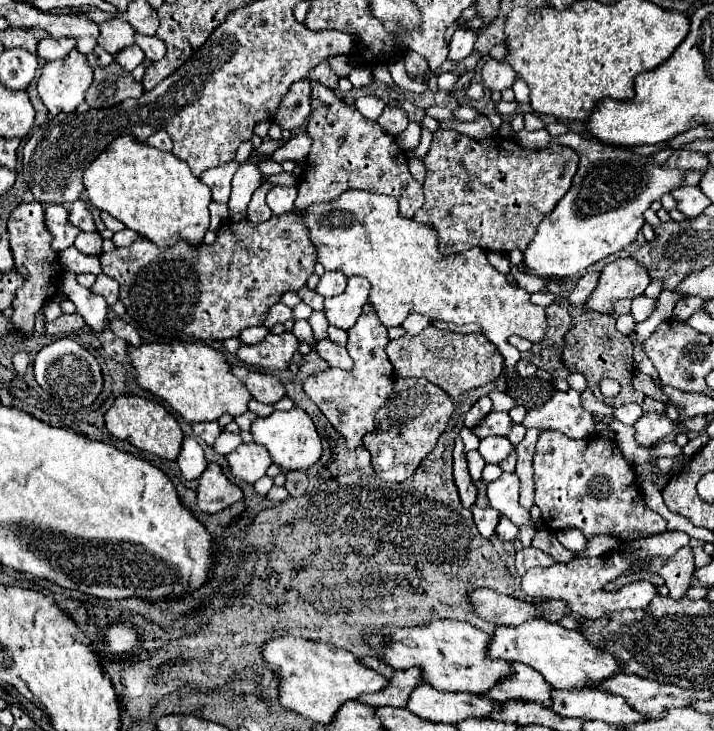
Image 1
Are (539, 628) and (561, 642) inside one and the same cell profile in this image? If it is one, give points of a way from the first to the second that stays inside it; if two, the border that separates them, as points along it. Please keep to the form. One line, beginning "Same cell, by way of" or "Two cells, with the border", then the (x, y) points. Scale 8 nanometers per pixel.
Same cell, by way of (550, 634)

